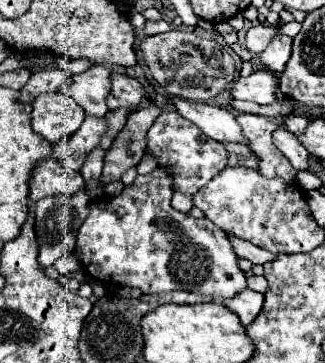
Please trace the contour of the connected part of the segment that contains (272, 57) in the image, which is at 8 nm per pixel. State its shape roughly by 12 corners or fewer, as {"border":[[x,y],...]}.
{"border":[[280,33],[260,53],[260,61],[282,73],[292,51],[292,37]]}

